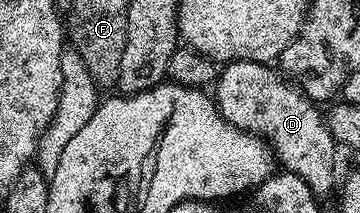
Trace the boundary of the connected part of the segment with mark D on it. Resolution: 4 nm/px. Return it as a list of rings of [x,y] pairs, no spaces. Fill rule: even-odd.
[[[230,61],[220,70],[215,82],[216,89],[217,110],[221,112],[228,125],[234,125],[242,131],[256,133],[272,149],[280,168],[284,172],[299,175],[299,179],[303,179],[303,183],[307,183],[307,187],[311,187],[313,193],[318,195],[329,193],[333,189],[333,184],[335,184],[335,189],[338,184],[337,152],[339,152],[339,146],[331,135],[326,114],[322,110],[320,113],[317,110],[320,109],[318,102],[310,101],[296,85],[287,80],[284,73],[264,61]]]

